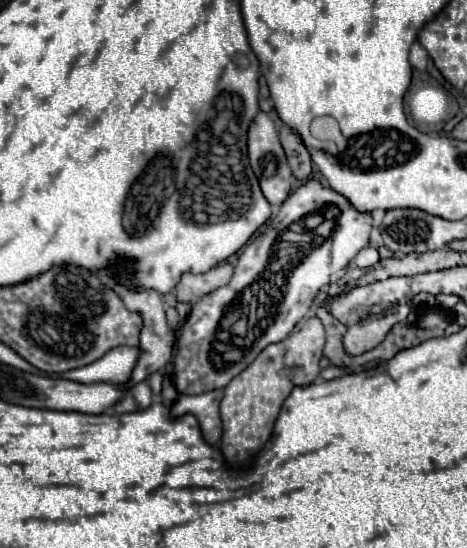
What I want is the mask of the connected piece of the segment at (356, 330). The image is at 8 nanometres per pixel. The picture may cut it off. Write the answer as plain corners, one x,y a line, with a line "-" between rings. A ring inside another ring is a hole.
398,305
382,317
376,317
376,319
370,317
370,319
364,319
364,321
352,325
348,329
348,333
344,335
344,349
350,355
360,355
368,349
374,349
378,343
384,341
386,333
392,329
392,325
406,319
408,311
410,311
408,305

